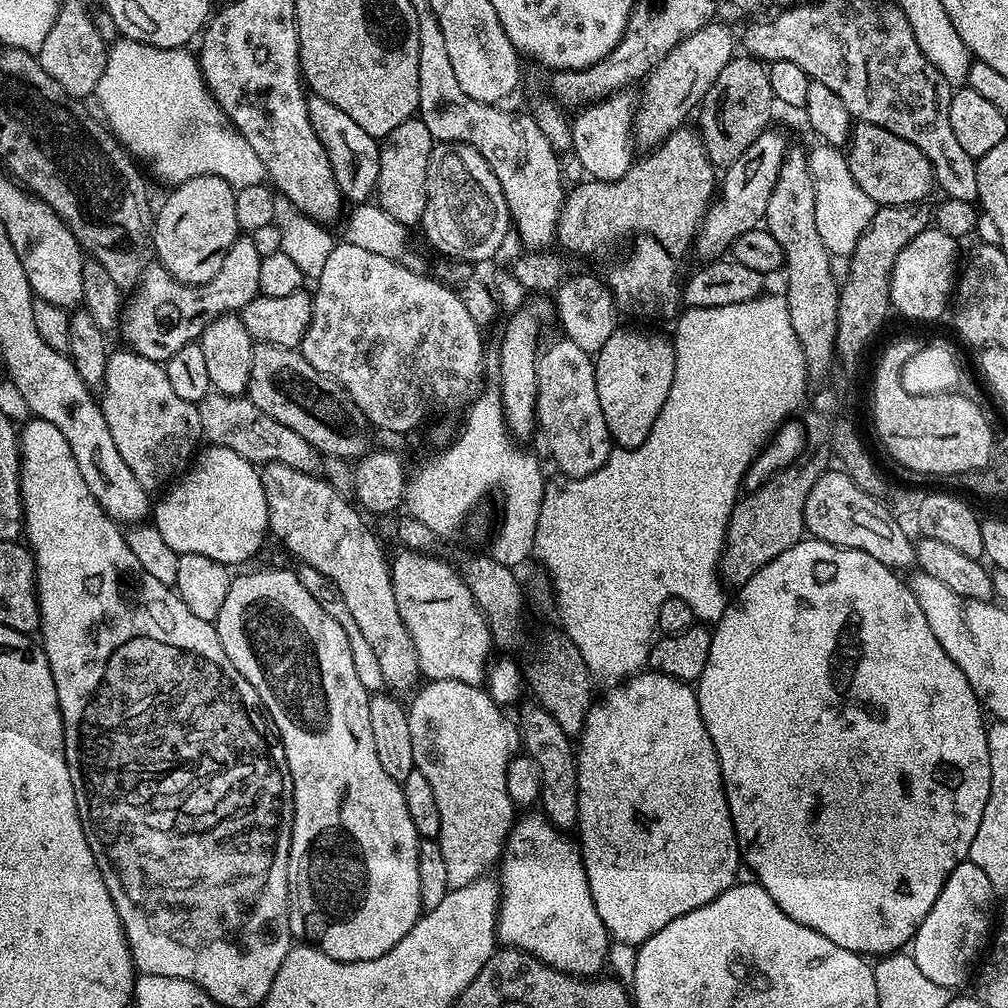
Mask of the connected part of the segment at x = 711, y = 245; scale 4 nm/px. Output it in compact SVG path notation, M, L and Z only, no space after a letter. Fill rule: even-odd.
M765 130L753 144L746 146L742 158L723 169L718 195L708 205L708 213L696 231L694 252L704 256L700 258L723 257L740 235L761 227L766 214L766 202L770 200L770 190L774 188L778 170L790 147L789 141L784 141L782 133L772 131Z

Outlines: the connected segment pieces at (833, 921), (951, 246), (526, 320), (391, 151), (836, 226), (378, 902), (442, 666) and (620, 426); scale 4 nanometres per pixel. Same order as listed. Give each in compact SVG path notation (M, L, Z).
M805 538L799 540L790 550L782 550L778 558L766 562L754 578L750 578L745 584L735 589L736 597L731 597L728 608L722 614L720 621L711 629L712 641L710 642L710 654L706 658L706 666L702 670L699 680L695 681L694 687L698 698L698 710L702 714L702 722L710 734L710 742L714 742L714 750L718 754L718 766L724 779L724 793L730 810L732 825L736 831L736 841L740 847L743 863L750 866L756 875L756 883L760 884L770 898L778 904L782 914L794 918L794 922L800 922L802 926L808 926L810 930L816 930L822 934L822 938L830 938L830 942L842 946L842 950L859 952L865 958L881 958L899 953L916 935L918 926L930 914L946 878L961 862L968 858L970 842L974 842L974 834L978 834L978 826L982 823L982 810L986 810L986 798L990 798L990 750L986 750L986 720L980 717L982 705L976 699L970 682L966 682L966 674L958 670L954 658L942 650L938 638L934 638L934 630L930 630L930 622L926 622L926 614L922 614L922 606L918 606L918 598L909 590L903 579L899 580L897 573L887 568L878 558L870 558L870 554L862 554L862 550L850 550L839 548L830 542Z
M930 226L902 249L890 275L890 302L896 312L910 320L934 320L943 314L956 284L956 244L955 237Z
M520 308L508 320L504 333L500 336L500 401L504 411L504 421L509 433L517 441L525 442L538 428L536 418L536 334L540 324L528 308Z
M419 118L394 126L394 130L390 130L390 134L379 141L380 157L374 200L390 218L394 218L394 222L405 226L416 226L420 223L428 193L425 172L433 143L430 130L426 130Z
M823 142L817 145L808 152L808 169L814 182L815 222L828 252L844 258L852 253L878 206L850 174L847 157L835 145Z
M268 568L265 572L248 572L245 576L237 575L230 586L230 594L226 594L226 602L222 602L222 610L218 610L218 618L214 621L216 633L222 642L222 650L226 650L226 658L234 662L234 670L254 686L263 711L270 721L271 727L280 737L284 747L284 757L292 779L294 794L294 818L292 819L292 837L290 838L290 854L288 855L288 909L290 910L290 930L297 941L313 948L321 948L330 958L342 962L366 962L370 958L382 958L415 926L422 915L420 907L420 841L422 837L414 830L414 822L410 822L410 812L406 810L406 798L401 781L390 778L386 770L378 763L378 754L374 754L374 737L370 731L369 692L358 682L358 673L354 670L354 657L350 654L350 642L346 638L346 630L314 602L314 597L306 591L306 586L296 576L295 571L287 572L284 568Z
M427 552L399 553L401 556L391 561L392 589L398 602L398 614L410 634L414 650L418 656L421 677L429 680L457 680L467 684L483 685L486 680L486 665L489 663L488 651L493 651L492 631L478 610L470 590L462 582L459 571L452 568L436 554Z
M617 327L606 340L602 350L595 353L595 385L598 389L598 402L609 436L619 448L636 449L652 432L657 415L661 412L670 386L673 384L674 362L676 361L675 343L668 337L648 334L640 330Z

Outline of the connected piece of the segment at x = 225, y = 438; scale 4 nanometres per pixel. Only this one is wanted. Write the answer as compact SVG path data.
M215 390L209 392L205 400L200 401L200 431L209 445L226 450L234 450L234 454L242 454L257 466L265 464L281 464L290 466L299 472L315 473L321 467L322 460L315 448L306 442L306 438L294 434L290 426L282 426L282 422L274 422L270 414L258 410L254 402L244 396L223 396Z

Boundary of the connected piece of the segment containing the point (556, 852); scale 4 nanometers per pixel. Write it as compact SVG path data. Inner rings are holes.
M543 814L524 816L515 821L508 840L504 844L504 855L498 861L500 876L500 910L496 913L496 935L506 948L519 948L529 952L544 964L569 972L572 976L592 978L605 971L608 962L610 937L590 894L590 886L584 869L584 859L575 843L567 840L565 833L552 825Z

